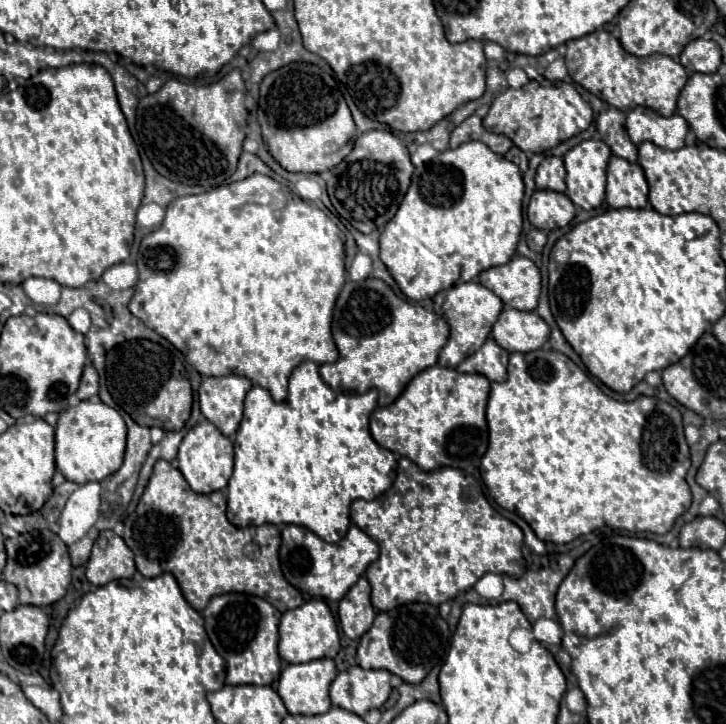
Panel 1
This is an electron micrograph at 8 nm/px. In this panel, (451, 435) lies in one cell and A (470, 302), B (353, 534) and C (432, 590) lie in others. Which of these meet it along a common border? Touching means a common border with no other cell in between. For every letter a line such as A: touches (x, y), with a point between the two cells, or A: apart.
A: touches (446, 366)
B: apart
C: touches (433, 469)

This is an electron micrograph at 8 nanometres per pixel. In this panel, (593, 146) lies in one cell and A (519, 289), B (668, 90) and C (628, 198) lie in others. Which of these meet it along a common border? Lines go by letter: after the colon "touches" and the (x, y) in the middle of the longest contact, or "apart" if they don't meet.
A: apart
B: apart
C: touches (606, 177)

